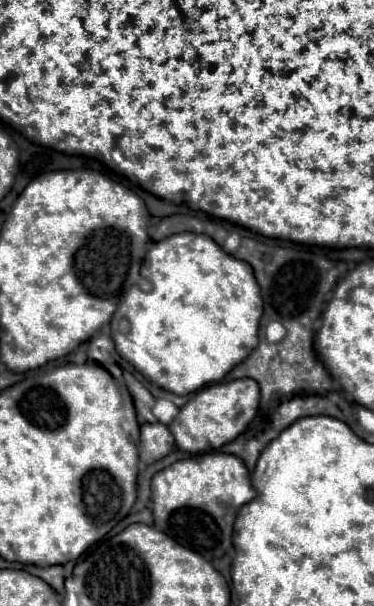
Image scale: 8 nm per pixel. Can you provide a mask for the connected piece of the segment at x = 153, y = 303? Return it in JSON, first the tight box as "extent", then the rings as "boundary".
{"extent":[110,233,262,395],"boundary":[[[178,233],[154,243],[144,257],[140,277],[148,281],[148,289],[132,285],[124,292],[110,321],[112,339],[118,353],[162,389],[188,395],[204,385],[222,381],[222,377],[258,345],[262,297],[252,267],[224,253],[208,235]]]}

